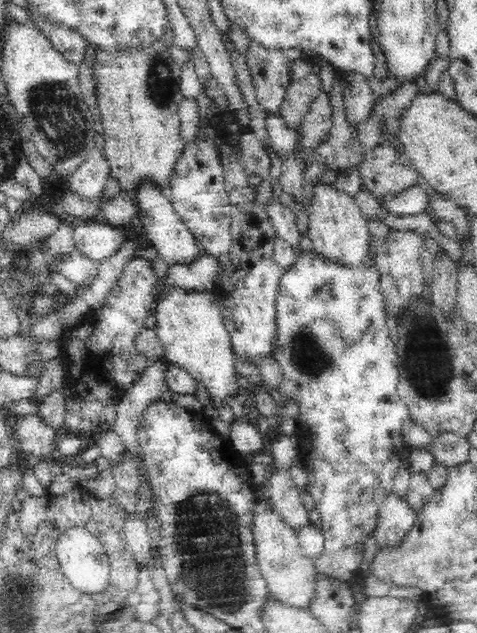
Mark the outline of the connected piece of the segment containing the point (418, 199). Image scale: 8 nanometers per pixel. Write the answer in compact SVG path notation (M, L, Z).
M420 183L379 204L396 216L420 215L431 209L429 195Z

